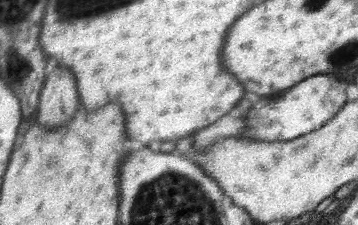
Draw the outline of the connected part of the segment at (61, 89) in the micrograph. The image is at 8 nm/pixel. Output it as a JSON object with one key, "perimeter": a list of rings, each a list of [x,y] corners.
{"perimeter":[[[52,66],[45,88],[42,89],[41,108],[36,122],[46,128],[58,128],[73,120],[77,112],[76,74],[67,67]]]}

